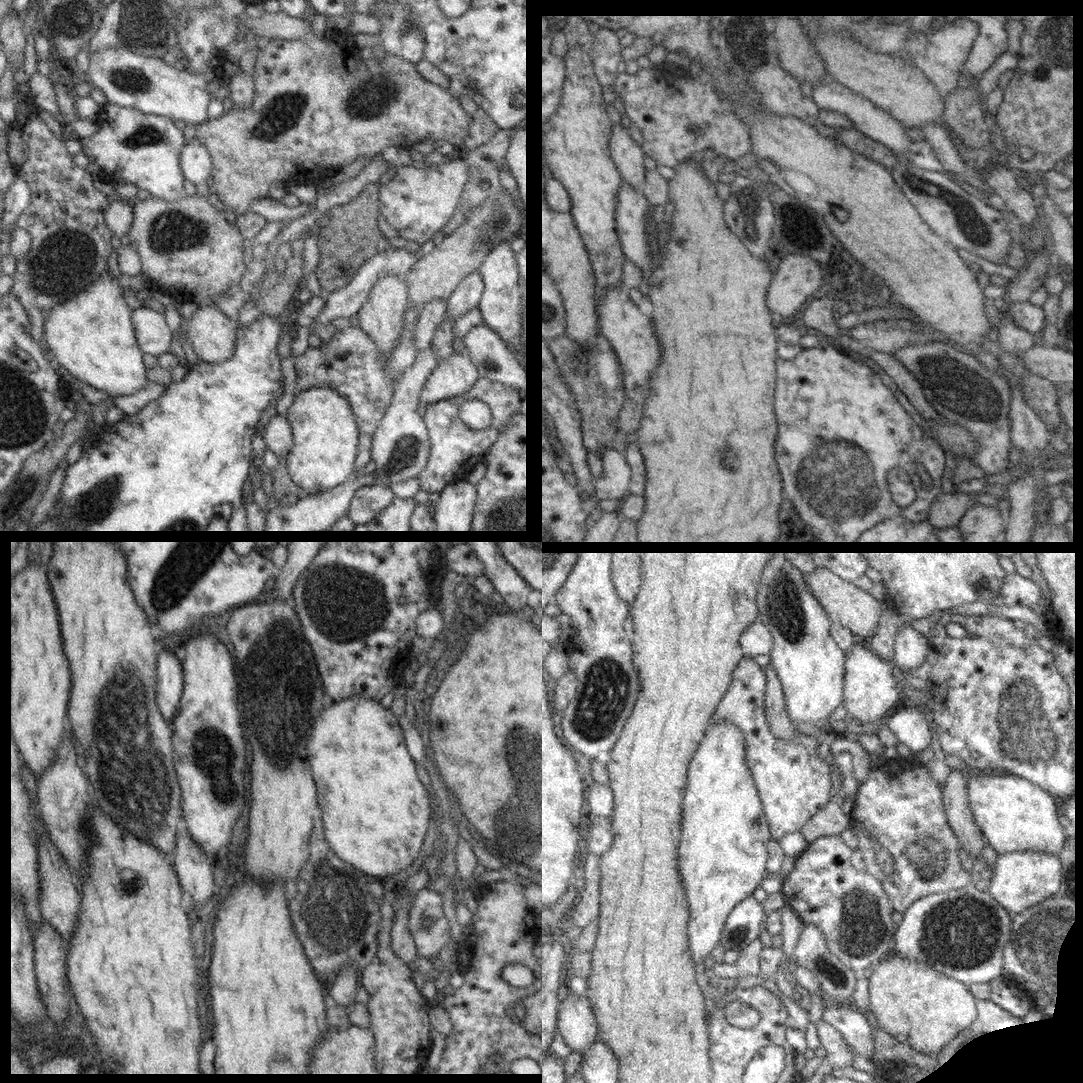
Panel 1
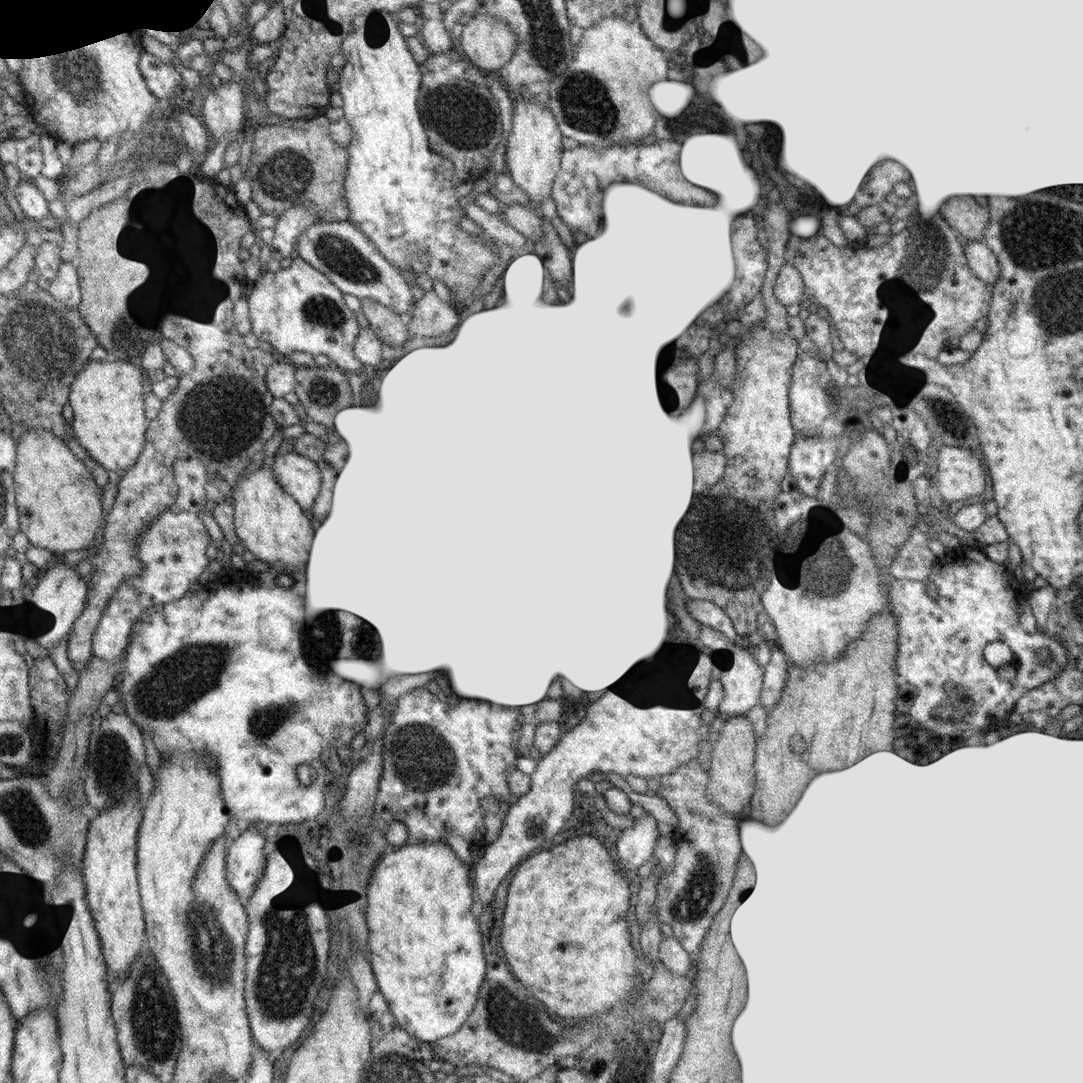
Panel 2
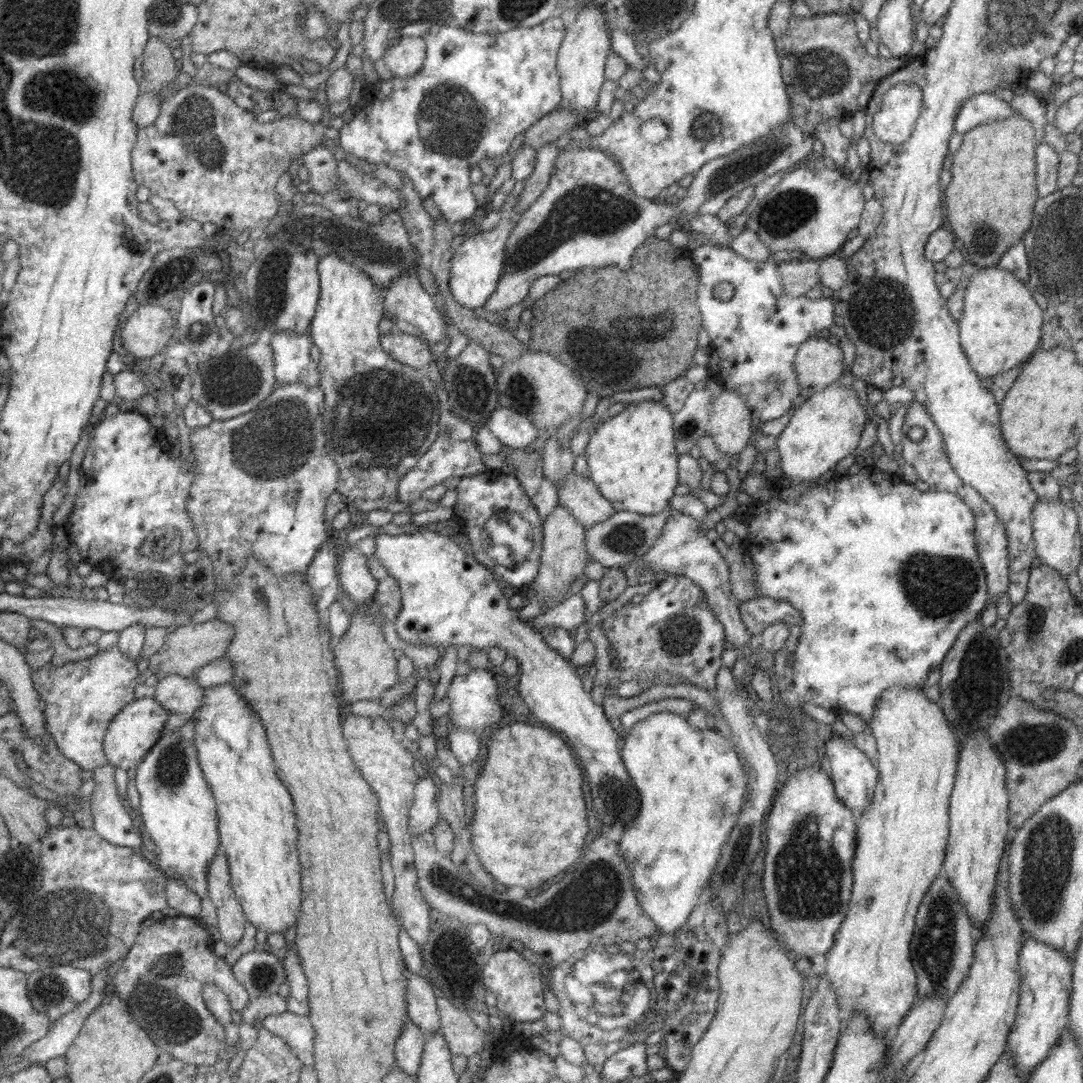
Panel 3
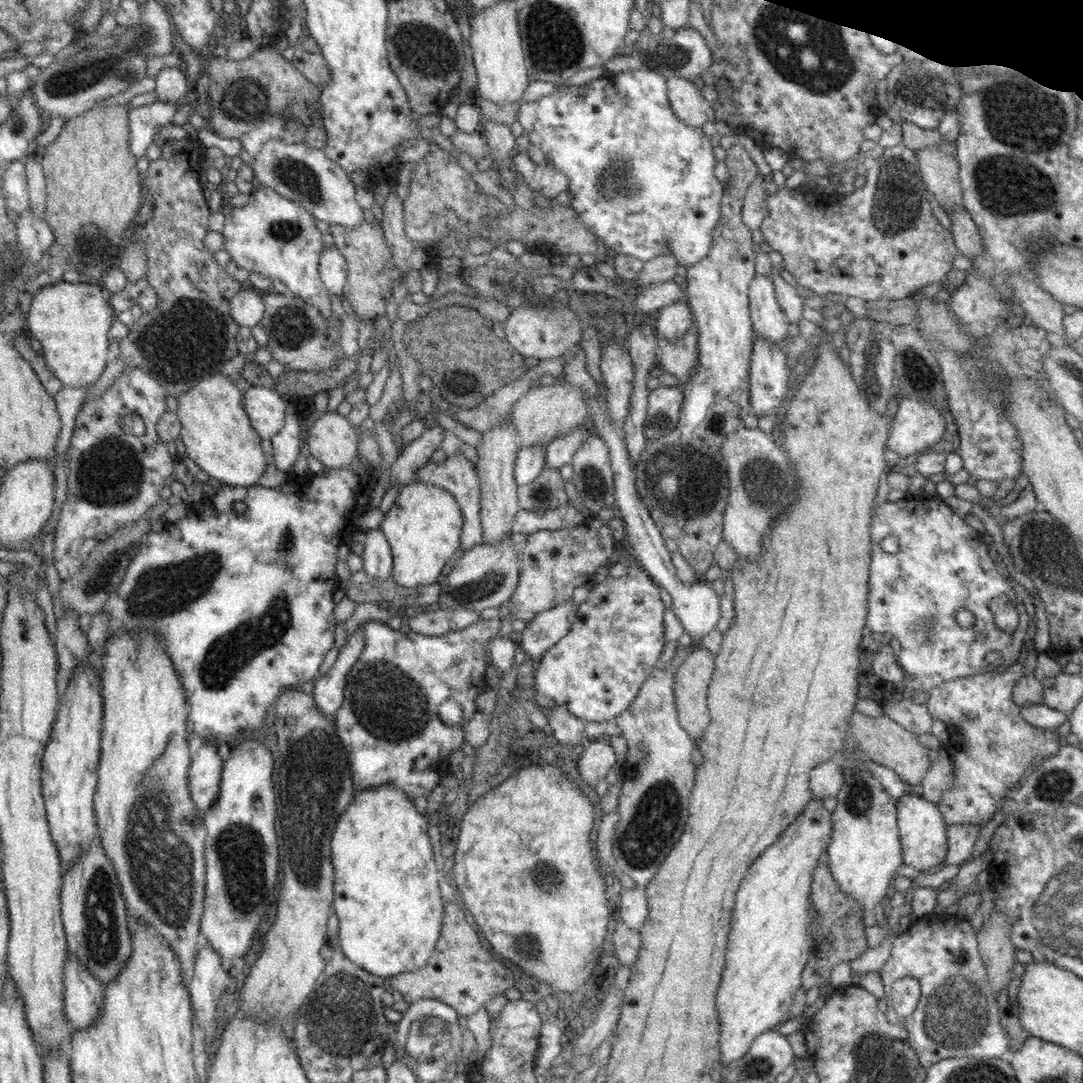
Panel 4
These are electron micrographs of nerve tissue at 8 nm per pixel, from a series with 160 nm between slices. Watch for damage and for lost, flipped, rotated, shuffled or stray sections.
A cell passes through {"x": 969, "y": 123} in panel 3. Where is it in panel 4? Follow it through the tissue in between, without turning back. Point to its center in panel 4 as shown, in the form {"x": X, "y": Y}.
{"x": 144, "y": 121}

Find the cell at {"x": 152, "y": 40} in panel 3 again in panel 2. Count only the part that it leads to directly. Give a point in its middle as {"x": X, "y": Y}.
{"x": 965, "y": 216}

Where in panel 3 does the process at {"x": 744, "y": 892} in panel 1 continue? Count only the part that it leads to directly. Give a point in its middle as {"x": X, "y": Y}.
{"x": 258, "y": 832}

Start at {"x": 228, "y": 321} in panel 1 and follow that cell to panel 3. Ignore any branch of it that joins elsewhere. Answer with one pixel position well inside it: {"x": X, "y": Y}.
{"x": 729, "y": 421}

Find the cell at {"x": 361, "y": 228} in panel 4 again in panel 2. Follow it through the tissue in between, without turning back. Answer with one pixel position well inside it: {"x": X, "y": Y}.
{"x": 390, "y": 326}

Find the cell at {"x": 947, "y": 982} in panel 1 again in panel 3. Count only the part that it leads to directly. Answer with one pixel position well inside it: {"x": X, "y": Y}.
{"x": 112, "y": 1053}

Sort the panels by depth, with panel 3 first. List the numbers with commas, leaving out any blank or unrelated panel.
3, 2, 4, 1

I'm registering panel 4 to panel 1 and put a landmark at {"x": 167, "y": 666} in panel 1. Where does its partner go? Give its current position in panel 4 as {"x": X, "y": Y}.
{"x": 210, "y": 744}

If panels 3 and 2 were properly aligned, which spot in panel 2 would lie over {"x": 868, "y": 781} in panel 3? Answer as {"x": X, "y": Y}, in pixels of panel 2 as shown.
{"x": 222, "y": 889}

